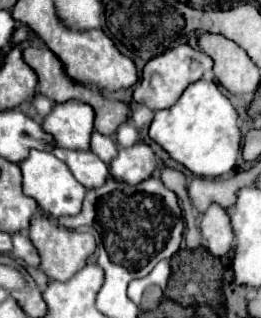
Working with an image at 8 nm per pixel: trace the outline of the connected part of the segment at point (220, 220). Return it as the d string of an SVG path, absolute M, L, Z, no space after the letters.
M211 205L203 213L199 229L209 253L213 253L215 257L223 257L233 247L235 237L229 223L229 213L221 205Z

